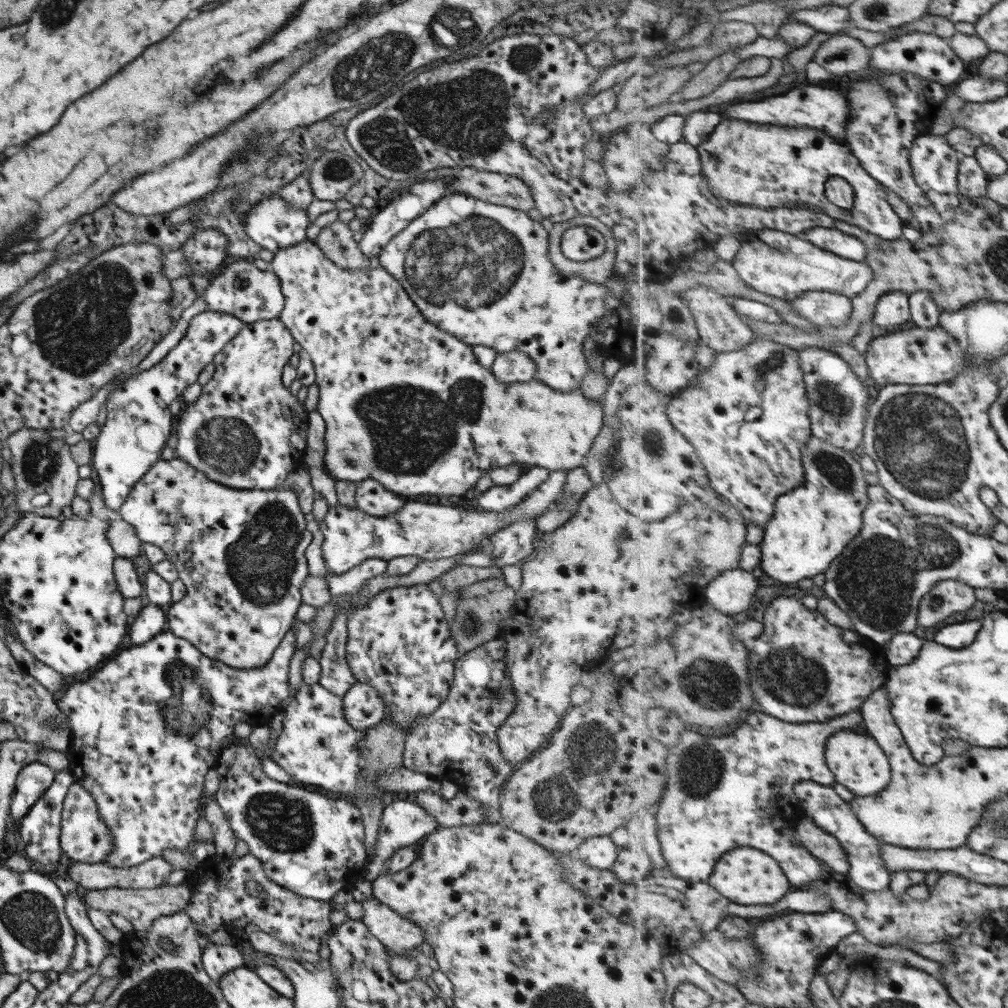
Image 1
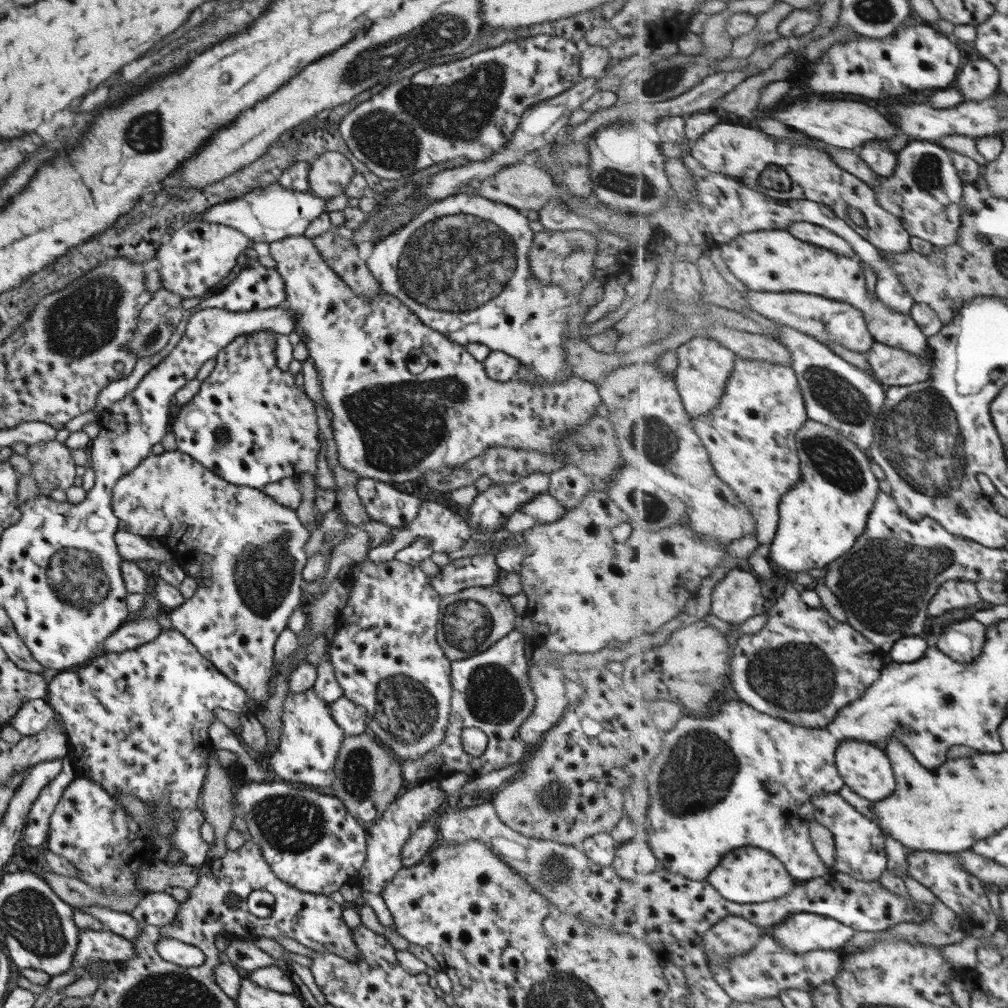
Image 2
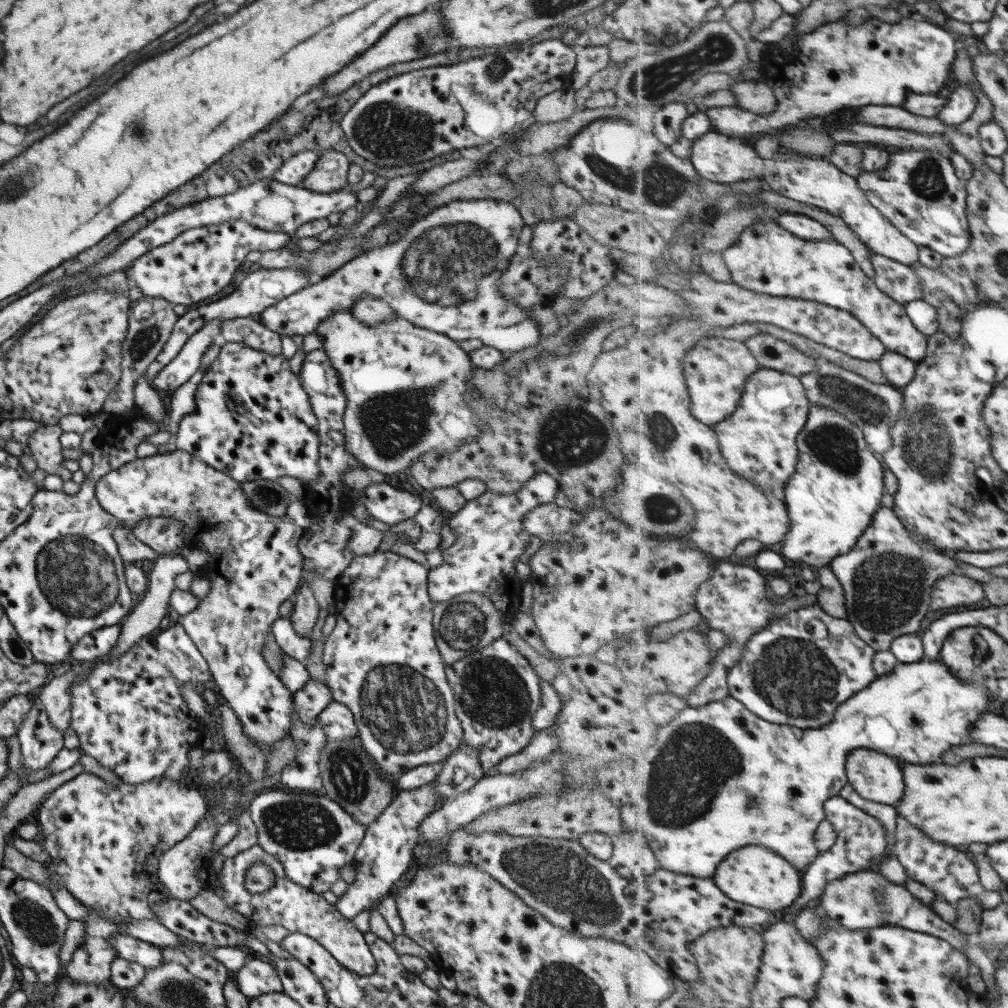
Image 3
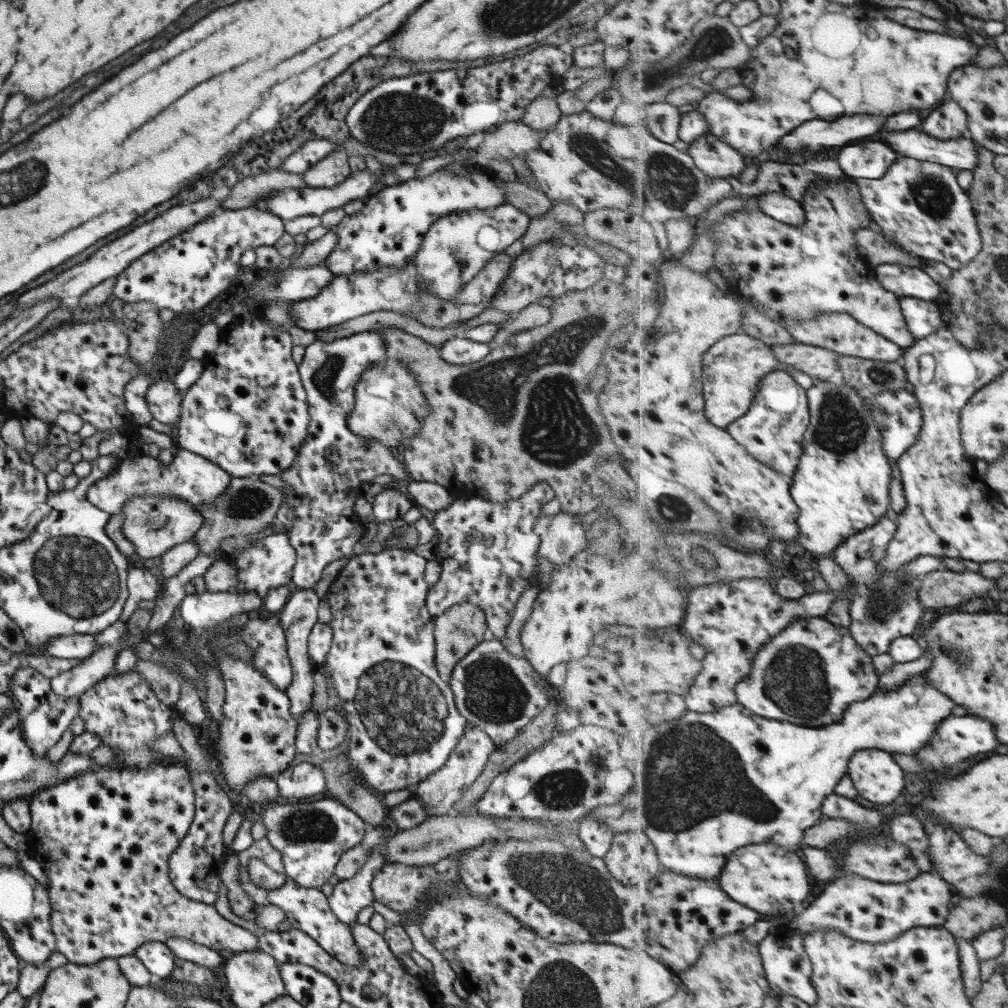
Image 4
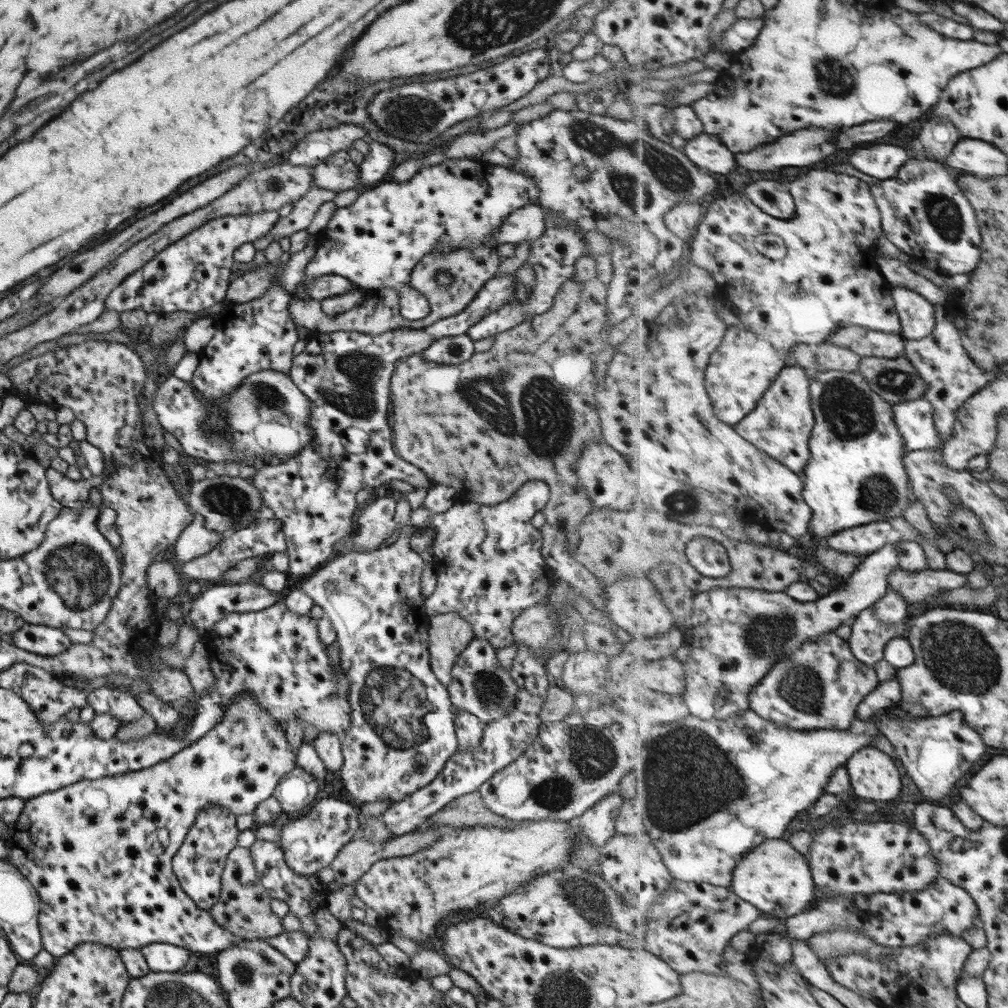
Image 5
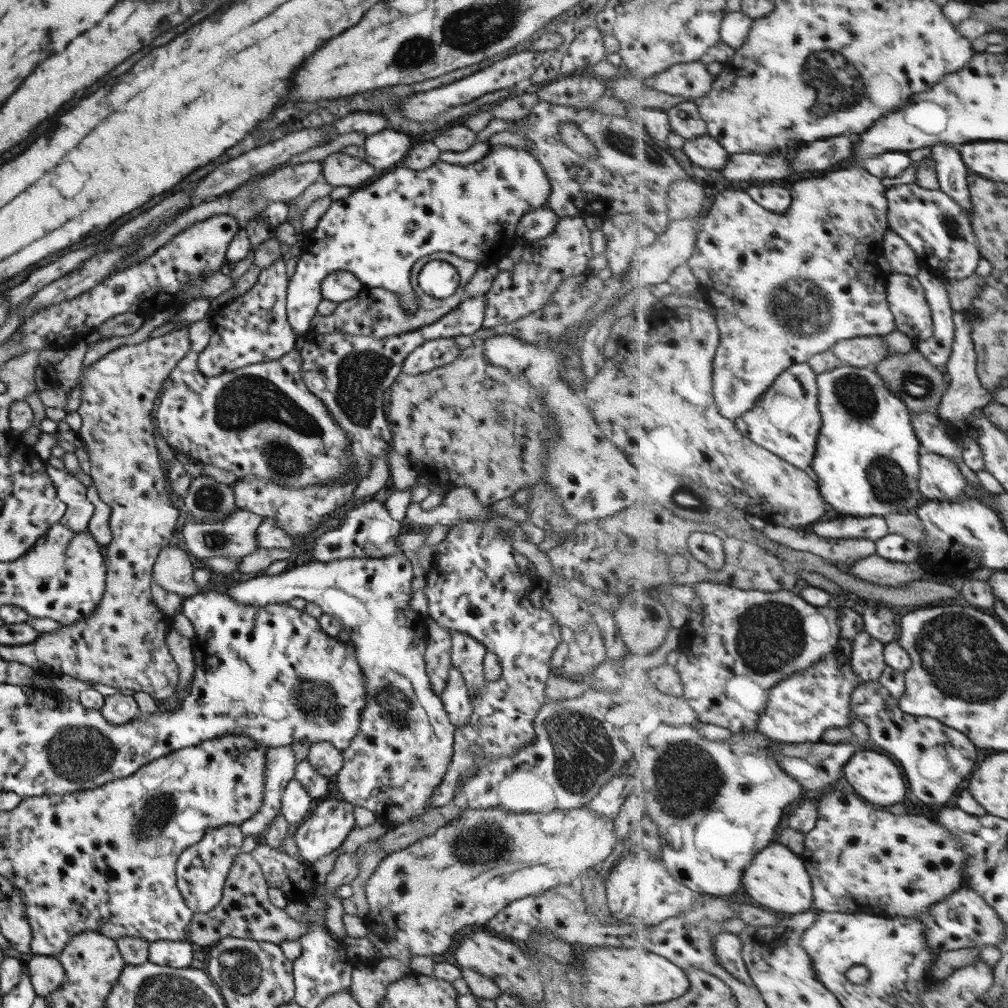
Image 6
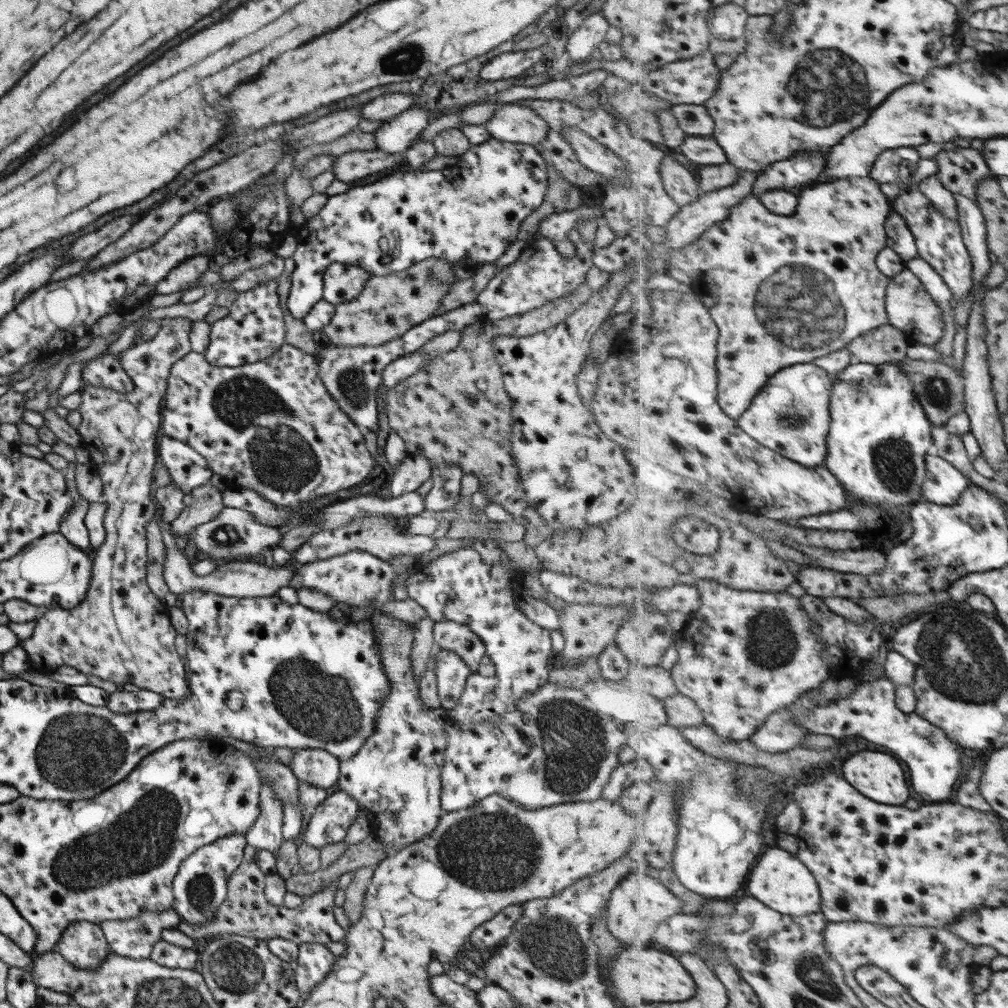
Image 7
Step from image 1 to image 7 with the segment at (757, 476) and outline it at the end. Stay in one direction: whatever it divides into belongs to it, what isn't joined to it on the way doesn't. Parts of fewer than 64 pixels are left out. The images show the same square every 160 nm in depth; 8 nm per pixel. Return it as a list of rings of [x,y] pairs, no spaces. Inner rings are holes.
[[[802,363],[781,369],[775,373],[766,386],[754,398],[749,409],[739,418],[740,426],[763,446],[771,447],[779,454],[802,463],[803,466],[818,467],[826,462],[828,437],[830,436],[832,389],[835,379],[823,367],[815,363]]]

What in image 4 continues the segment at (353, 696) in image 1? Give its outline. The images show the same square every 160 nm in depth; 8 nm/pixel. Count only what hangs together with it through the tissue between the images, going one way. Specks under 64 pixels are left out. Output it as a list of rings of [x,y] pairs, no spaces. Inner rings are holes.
[[[333,708],[317,714],[318,729],[316,732],[316,744],[318,750],[330,750],[343,742],[343,736],[348,724],[345,716],[339,716]]]

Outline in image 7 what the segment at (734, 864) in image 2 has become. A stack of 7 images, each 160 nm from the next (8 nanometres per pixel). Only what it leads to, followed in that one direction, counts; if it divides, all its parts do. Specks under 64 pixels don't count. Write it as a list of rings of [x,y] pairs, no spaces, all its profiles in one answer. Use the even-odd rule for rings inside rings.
[[[771,848],[759,860],[749,878],[749,892],[781,914],[803,917],[822,909],[822,890],[818,879],[796,853],[782,848]]]

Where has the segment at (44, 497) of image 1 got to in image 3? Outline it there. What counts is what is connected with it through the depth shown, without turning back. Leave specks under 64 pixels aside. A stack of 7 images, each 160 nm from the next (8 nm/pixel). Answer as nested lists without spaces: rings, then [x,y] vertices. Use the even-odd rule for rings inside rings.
[[[43,425],[36,428],[26,440],[26,444],[32,452],[36,466],[45,474],[53,474],[59,476],[61,481],[71,479],[72,474],[59,463],[63,459],[61,457],[60,442],[58,436],[62,433],[60,426],[57,425]]]

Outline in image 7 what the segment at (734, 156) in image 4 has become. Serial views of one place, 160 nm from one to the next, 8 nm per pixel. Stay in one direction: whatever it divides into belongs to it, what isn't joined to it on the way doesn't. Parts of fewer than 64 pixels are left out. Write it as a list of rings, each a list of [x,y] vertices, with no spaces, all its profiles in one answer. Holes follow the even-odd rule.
[[[713,137],[687,138],[677,150],[690,161],[703,166],[722,165],[728,162],[724,148]]]

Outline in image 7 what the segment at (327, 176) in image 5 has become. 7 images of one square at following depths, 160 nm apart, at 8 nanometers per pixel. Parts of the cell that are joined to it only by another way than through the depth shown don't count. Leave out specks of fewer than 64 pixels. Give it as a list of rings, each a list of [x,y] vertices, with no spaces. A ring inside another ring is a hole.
[[[382,150],[351,151],[334,157],[330,170],[335,179],[351,183],[381,170],[393,169],[403,158],[402,153],[389,154]]]

